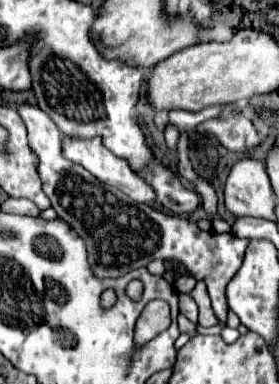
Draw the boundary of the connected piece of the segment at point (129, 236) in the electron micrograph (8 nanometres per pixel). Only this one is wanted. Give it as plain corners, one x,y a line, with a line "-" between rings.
29,101
19,103
17,105
17,113
25,121
27,135
29,135
29,147
33,149
33,153
39,159
37,173
41,177
43,191
49,197
51,207
57,211
57,215
63,221
67,221
85,239
87,253
89,253
89,263
91,263
93,273
97,277
121,277
123,273
127,273
127,269
145,267
151,259
163,259
163,261
183,263
191,273
195,273
197,279
205,279
213,311
215,311
217,319
221,323
225,323
225,319
227,319
226,286
229,283
229,279
239,271
249,241
247,239
237,239
231,233
225,233
225,235
201,233
199,227
195,223
189,223
187,219
171,217
167,213
161,213
161,211
153,209
151,205
131,201
119,189
107,187
105,183
97,181
89,171
81,169
81,165
75,165
75,163
67,161
61,155
61,131
57,129
57,125
53,125
53,121
49,121
49,115
45,111
41,111
39,105
33,105

